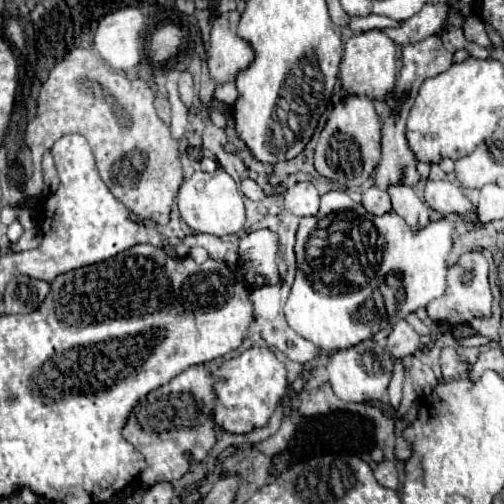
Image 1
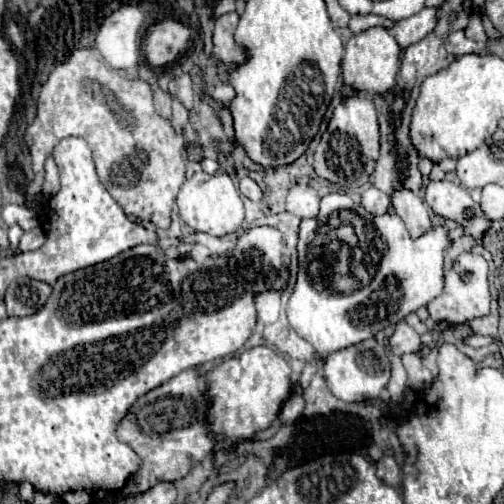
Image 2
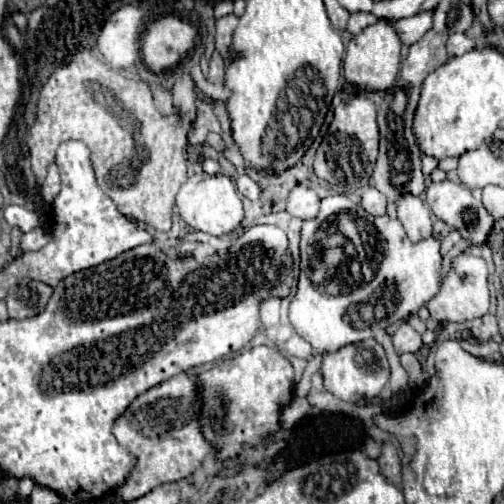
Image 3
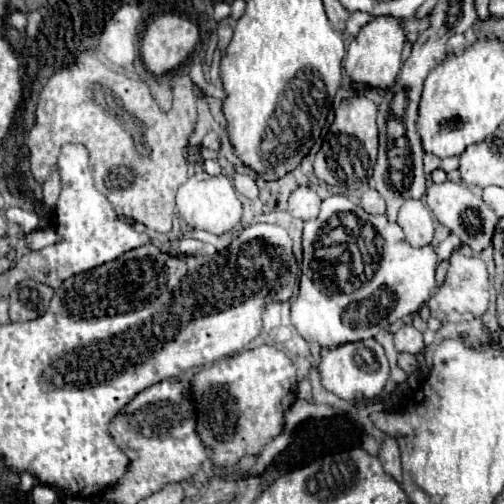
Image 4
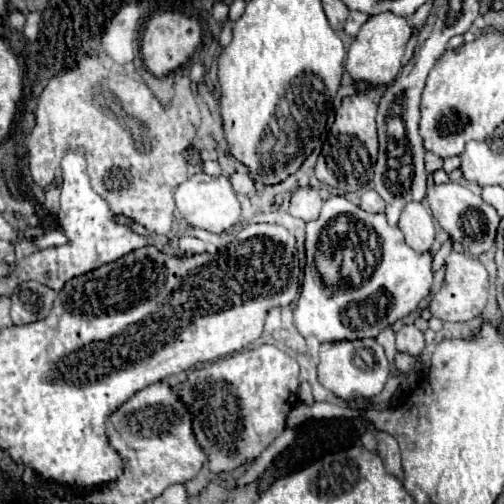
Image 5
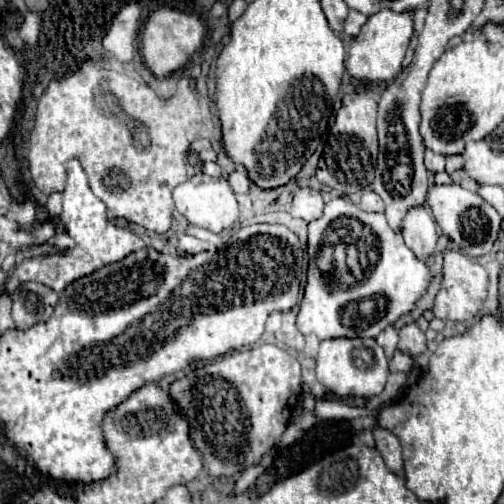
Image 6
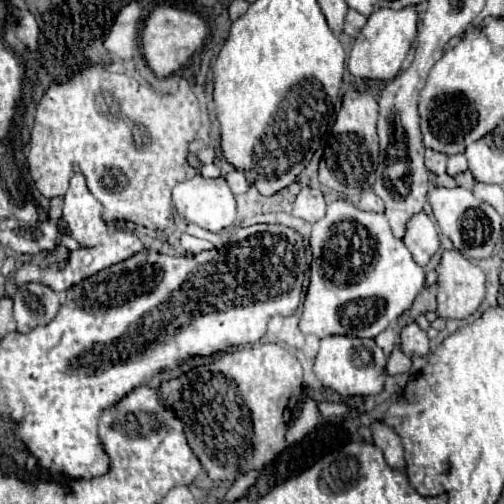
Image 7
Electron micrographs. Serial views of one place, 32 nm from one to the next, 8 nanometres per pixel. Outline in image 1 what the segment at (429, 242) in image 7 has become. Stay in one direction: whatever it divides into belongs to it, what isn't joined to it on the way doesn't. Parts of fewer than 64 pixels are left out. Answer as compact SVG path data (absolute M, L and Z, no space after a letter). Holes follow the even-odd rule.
M390 184L388 194L392 200L394 212L404 220L408 220L412 228L420 228L420 224L428 224L430 208L424 204L424 200L418 196L414 188L404 184Z

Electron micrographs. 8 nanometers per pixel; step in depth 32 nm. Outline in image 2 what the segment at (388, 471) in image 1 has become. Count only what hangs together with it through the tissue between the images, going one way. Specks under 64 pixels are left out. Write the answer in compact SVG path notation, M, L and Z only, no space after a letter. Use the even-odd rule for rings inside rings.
M384 454L384 458L376 462L376 476L384 484L398 488L400 486L400 468L398 468L396 458L390 458L390 454Z

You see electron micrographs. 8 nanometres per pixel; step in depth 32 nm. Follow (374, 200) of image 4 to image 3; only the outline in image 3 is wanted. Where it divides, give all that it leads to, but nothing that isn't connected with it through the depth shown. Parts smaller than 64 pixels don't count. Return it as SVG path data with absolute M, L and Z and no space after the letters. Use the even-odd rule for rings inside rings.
M368 188L364 194L362 194L362 208L372 214L372 216L380 216L380 214L386 214L386 196L382 192L378 192L376 188Z

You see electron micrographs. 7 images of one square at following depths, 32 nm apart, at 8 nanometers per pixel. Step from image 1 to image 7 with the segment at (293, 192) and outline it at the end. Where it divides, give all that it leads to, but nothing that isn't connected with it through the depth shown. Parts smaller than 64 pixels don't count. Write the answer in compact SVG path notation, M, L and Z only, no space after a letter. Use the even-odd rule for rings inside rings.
M302 188L294 200L292 216L302 218L306 222L316 222L324 216L326 212L326 202L320 190L314 188Z

